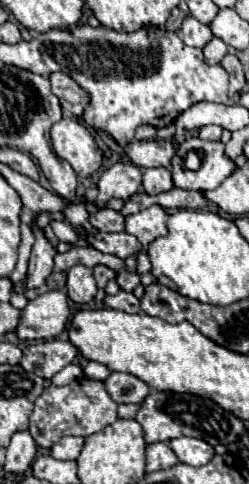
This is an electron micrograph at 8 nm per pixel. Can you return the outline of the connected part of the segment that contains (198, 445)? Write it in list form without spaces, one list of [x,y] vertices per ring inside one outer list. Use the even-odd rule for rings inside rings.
[[[179,437],[179,439],[171,439],[169,447],[175,451],[177,459],[181,463],[187,465],[205,465],[211,461],[211,457],[215,455],[213,447],[209,443],[205,443],[203,439],[195,439],[195,437]]]

